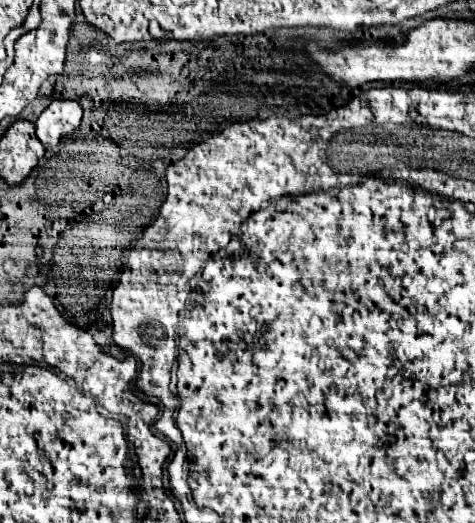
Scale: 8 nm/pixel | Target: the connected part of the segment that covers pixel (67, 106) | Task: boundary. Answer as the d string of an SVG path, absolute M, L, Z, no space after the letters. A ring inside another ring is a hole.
M53 100L35 122L37 138L47 146L57 146L67 134L73 134L81 124L81 106L75 100Z

